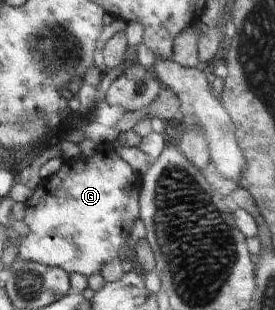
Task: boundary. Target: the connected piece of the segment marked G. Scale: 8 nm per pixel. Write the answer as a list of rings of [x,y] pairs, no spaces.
[[[115,149],[96,150],[91,157],[78,155],[74,160],[64,161],[50,179],[38,183],[36,195],[26,201],[24,220],[31,232],[17,241],[19,257],[86,277],[101,273],[108,263],[116,259],[116,247],[130,235],[132,223],[138,217],[138,191],[138,175]]]

